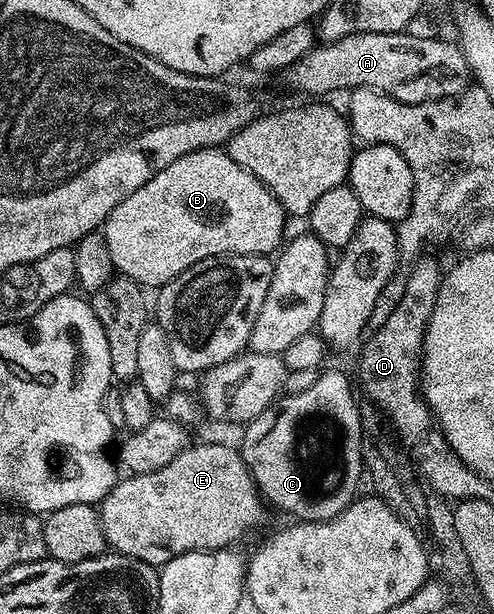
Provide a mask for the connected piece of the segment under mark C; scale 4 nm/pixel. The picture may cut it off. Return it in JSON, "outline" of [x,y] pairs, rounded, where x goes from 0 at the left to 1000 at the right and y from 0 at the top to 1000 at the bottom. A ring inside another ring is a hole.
{"outline":[[[658,599],[621,637],[569,645],[500,692],[482,721],[486,743],[508,767],[520,801],[545,822],[591,836],[607,849],[652,850],[676,844],[719,814],[735,756],[735,692],[729,663],[713,643],[709,621],[684,601]]]}

